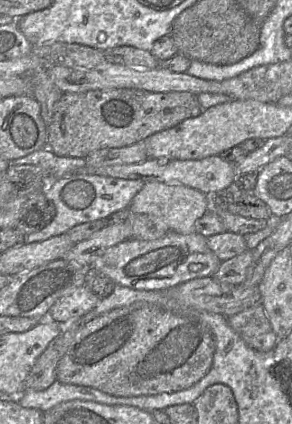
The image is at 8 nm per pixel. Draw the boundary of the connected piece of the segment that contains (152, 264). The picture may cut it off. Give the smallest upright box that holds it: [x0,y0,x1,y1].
[92,232,222,290]

